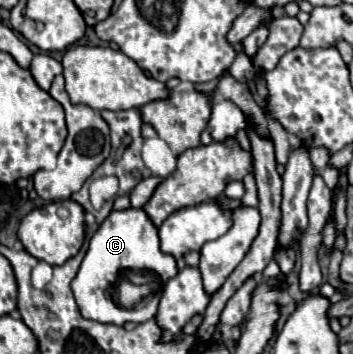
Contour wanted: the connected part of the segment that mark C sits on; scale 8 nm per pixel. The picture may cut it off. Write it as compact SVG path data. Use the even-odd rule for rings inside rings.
M129 207L123 211L111 211L109 217L99 225L97 233L89 243L89 251L81 261L79 273L71 283L71 289L79 305L79 311L85 319L93 319L99 323L113 323L113 325L123 325L127 321L143 323L155 317L159 307L159 297L163 293L163 285L171 277L175 277L177 271L179 269L175 257L159 249L159 231L153 225L153 221L147 217L143 209ZM115 275L117 275L117 283L121 279L127 279L129 283L135 285L143 285L149 281L153 283L153 293L147 295L139 305L125 309L117 303Z

